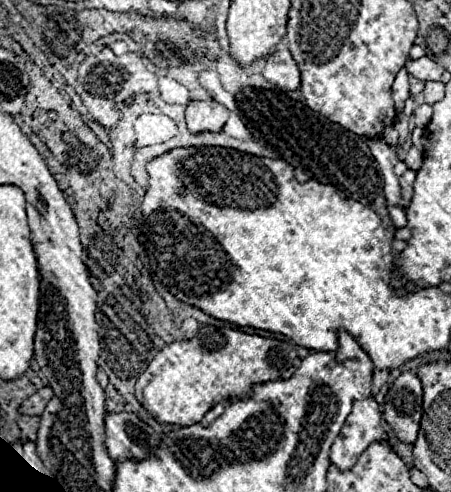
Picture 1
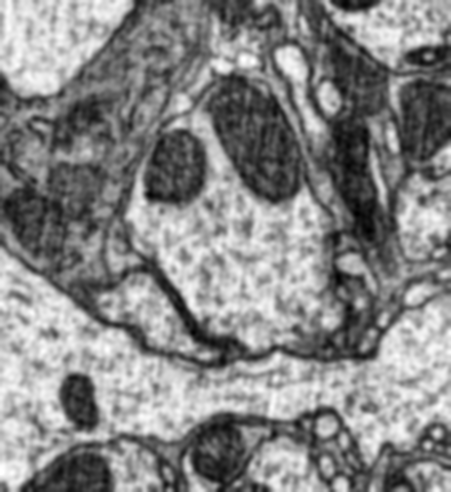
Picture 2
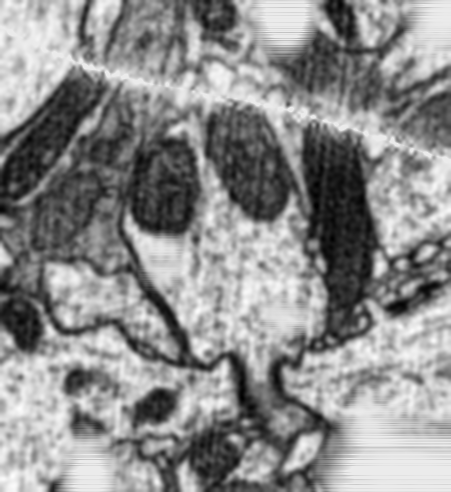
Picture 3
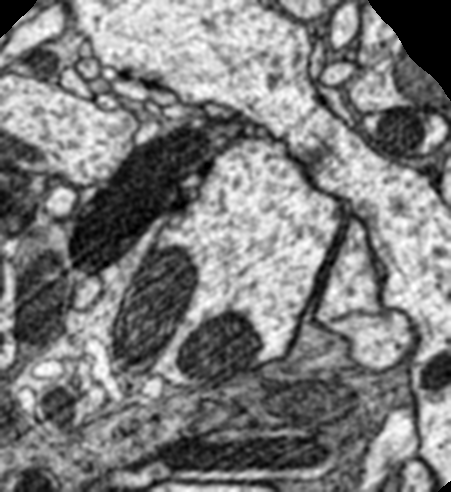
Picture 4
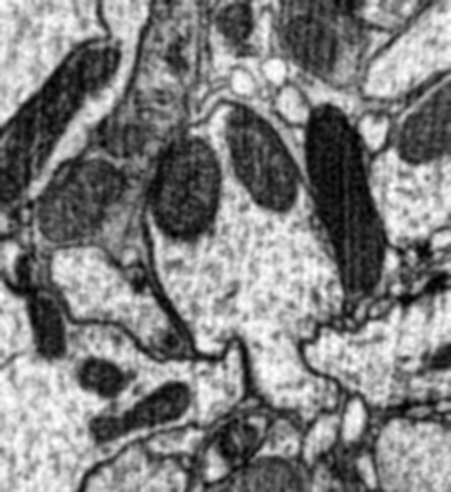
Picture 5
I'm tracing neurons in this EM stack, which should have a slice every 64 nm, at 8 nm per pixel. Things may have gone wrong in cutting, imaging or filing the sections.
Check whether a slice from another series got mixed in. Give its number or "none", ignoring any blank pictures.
none

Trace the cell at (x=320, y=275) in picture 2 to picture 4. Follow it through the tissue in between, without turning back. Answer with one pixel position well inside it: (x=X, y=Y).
(x=245, y=247)

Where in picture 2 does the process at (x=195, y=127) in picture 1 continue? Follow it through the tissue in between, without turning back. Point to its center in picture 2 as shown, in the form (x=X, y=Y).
(x=329, y=97)

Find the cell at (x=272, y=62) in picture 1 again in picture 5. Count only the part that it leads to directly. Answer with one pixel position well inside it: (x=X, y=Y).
(x=375, y=128)

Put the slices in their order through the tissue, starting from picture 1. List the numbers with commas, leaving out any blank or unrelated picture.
1, 5, 3, 4, 2

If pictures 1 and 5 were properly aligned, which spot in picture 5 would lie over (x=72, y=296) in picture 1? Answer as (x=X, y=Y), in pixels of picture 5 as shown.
(x=65, y=133)

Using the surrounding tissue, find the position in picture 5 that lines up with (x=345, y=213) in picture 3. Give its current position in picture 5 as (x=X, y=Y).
(x=348, y=199)

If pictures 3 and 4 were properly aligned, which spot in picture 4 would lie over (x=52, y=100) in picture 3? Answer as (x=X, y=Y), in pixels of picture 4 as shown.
(x=228, y=476)

